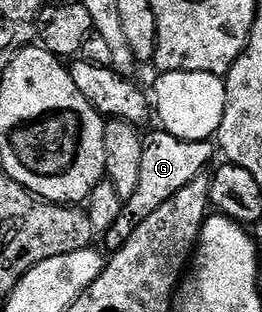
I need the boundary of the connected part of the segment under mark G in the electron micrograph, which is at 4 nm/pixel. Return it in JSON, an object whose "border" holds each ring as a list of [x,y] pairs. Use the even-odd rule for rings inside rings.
{"border":[[[162,131],[146,134],[141,151],[140,185],[126,202],[123,213],[105,234],[108,250],[120,249],[129,235],[133,235],[135,227],[145,223],[145,219],[149,219],[149,215],[153,215],[153,211],[157,211],[161,203],[169,203],[169,199],[173,199],[173,195],[181,191],[181,187],[204,176],[206,169],[203,168],[214,159],[215,153],[217,157],[216,146],[211,141],[186,141]]]}

